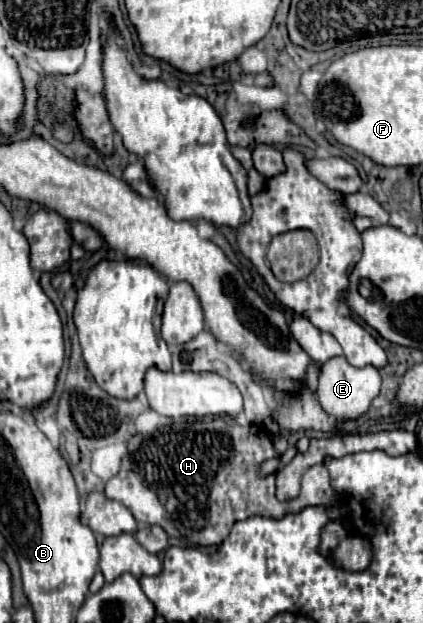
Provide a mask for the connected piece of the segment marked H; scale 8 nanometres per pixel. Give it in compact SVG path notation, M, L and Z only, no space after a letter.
M175 419L169 425L159 427L155 433L135 435L129 441L129 453L123 457L121 471L105 483L105 495L113 501L123 503L139 523L161 525L169 535L187 539L191 545L221 545L229 535L235 521L247 519L249 515L281 517L285 513L301 511L309 505L331 505L337 501L329 485L329 473L325 465L315 465L305 471L301 481L299 497L291 501L279 501L275 497L275 473L259 477L263 461L275 457L273 441L265 427L259 425L231 425L225 419Z

